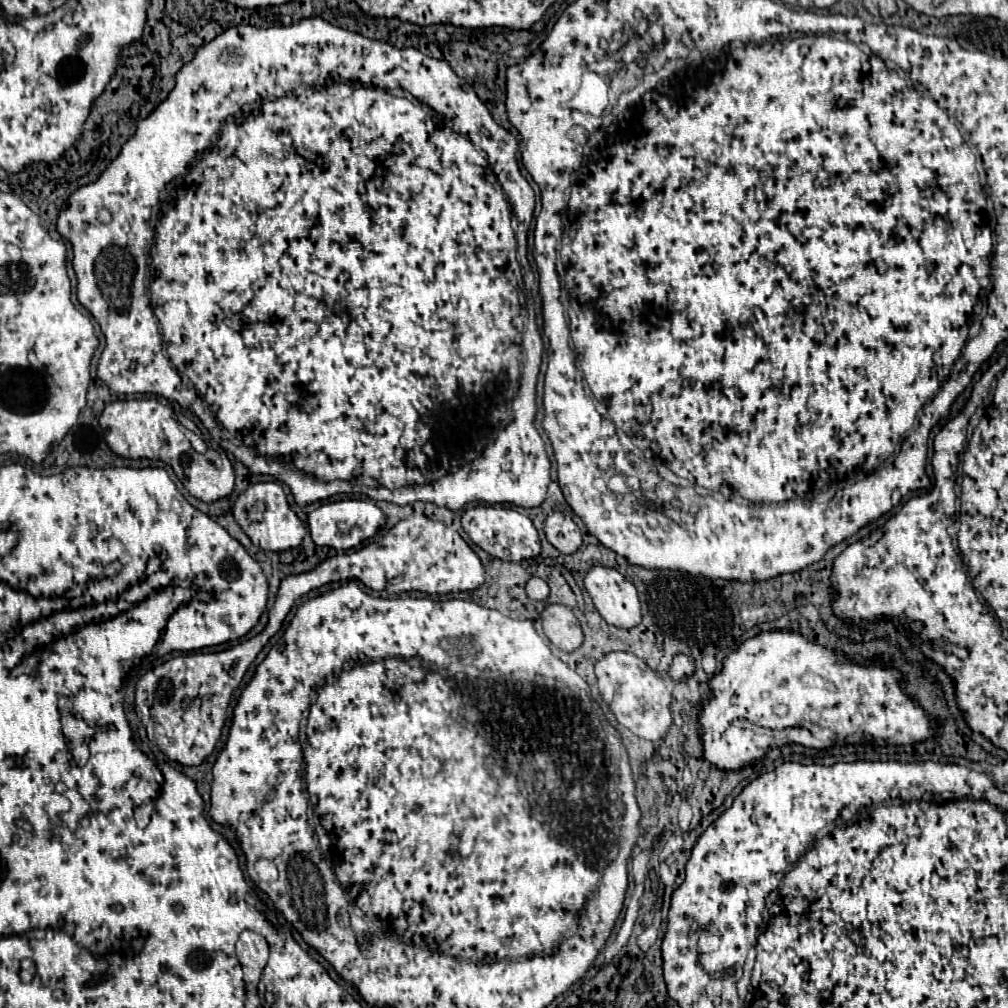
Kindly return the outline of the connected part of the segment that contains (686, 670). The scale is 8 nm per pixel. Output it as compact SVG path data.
M679 654L679 656L673 658L673 664L671 664L671 668L669 668L669 676L671 676L673 680L681 680L681 678L687 678L689 674L693 674L693 670L695 670L695 666L693 666L691 658Z

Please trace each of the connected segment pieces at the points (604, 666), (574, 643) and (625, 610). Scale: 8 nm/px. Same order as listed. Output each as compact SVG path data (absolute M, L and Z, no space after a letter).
M609 652L595 664L595 676L601 698L609 704L621 726L645 740L657 740L665 736L673 722L669 712L671 690L641 658L631 652Z
M547 604L541 612L543 632L563 652L573 652L581 646L583 634L573 612L561 604Z
M593 566L585 574L583 584L597 612L607 624L619 628L633 628L641 622L637 590L615 568Z

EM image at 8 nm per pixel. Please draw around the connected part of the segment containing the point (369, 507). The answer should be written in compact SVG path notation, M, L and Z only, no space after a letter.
M341 500L329 502L309 514L309 532L317 546L329 546L335 550L351 550L361 542L373 538L385 526L385 514L373 504L363 500Z

